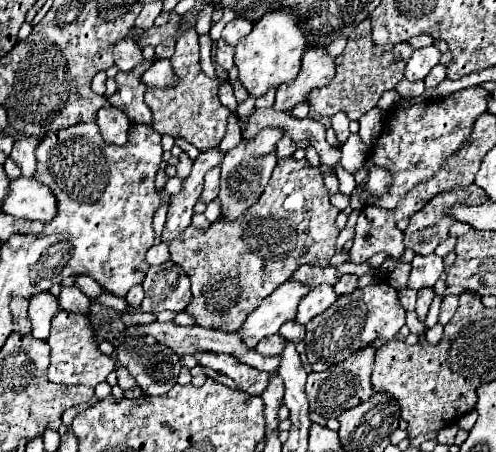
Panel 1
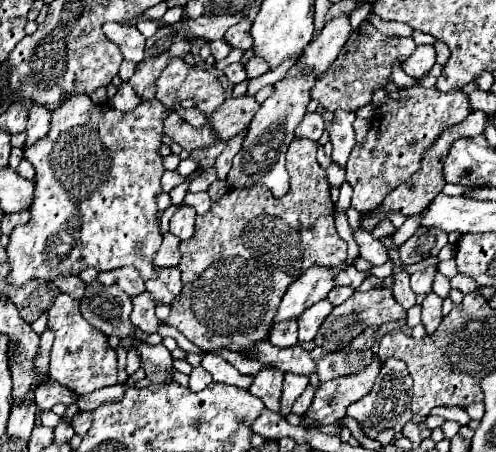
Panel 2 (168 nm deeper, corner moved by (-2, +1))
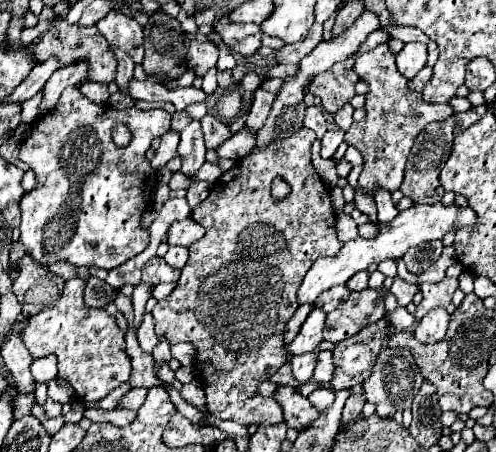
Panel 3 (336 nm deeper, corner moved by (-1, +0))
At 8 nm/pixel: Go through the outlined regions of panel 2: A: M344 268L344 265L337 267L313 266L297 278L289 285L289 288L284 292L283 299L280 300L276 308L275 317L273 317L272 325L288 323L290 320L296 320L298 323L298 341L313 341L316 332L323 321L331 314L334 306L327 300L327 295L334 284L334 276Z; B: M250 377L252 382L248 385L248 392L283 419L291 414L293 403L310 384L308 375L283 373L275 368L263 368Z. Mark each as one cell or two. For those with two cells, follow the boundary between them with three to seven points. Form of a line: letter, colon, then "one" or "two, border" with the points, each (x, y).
A: two, border (325, 299), (319, 299), (313, 303), (296, 320)
B: two, border (284, 373), (279, 392), (278, 412)

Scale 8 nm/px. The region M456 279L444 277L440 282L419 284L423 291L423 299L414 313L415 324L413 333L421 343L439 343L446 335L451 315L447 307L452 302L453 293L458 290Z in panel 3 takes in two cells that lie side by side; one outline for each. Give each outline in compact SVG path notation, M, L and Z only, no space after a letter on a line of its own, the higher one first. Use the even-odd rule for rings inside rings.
M444 277L440 282L425 282L419 284L419 290L423 291L423 299L417 305L414 313L415 321L420 322L422 317L431 309L447 309L452 302L453 293L458 290L459 285L456 285L456 279L452 277Z
M431 309L415 324L413 333L421 343L439 343L446 335L451 315L447 309Z

